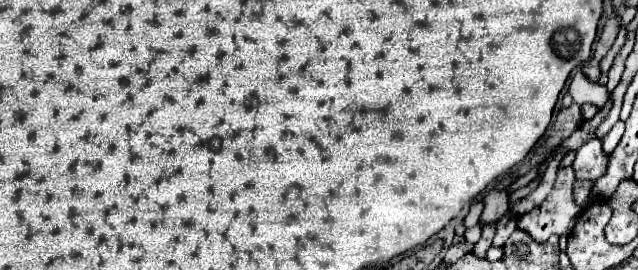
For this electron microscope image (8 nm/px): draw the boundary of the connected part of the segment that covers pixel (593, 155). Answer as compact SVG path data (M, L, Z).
M590 139L586 141L578 153L576 153L576 161L574 161L574 171L576 171L576 179L590 179L596 181L606 173L606 165L608 165L608 155L604 155L602 151L602 143L598 139Z

